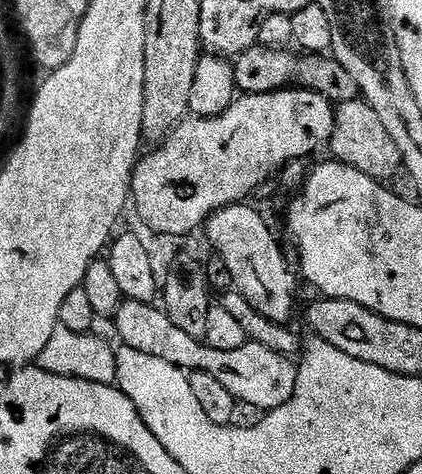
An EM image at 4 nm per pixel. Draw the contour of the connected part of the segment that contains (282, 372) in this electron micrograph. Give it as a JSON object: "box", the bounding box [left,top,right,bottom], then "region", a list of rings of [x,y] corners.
{"box":[113,302,297,413],"region":[[[123,302],[113,319],[119,329],[117,338],[121,346],[148,353],[148,357],[160,357],[160,361],[168,361],[168,365],[176,365],[187,373],[208,373],[216,377],[216,381],[220,381],[228,393],[232,393],[235,401],[255,407],[258,413],[280,409],[280,405],[287,403],[292,393],[296,393],[297,362],[291,356],[272,353],[272,349],[265,345],[248,341],[231,351],[209,347],[205,341],[188,337],[188,333],[176,329],[165,310],[154,303]]]}

